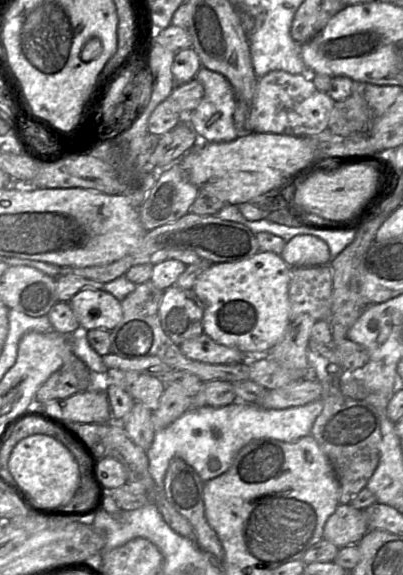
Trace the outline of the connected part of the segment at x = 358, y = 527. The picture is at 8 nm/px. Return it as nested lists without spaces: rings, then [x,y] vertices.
[[[339,504],[326,520],[323,539],[343,548],[357,544],[368,530],[364,510],[356,509],[351,504]]]

